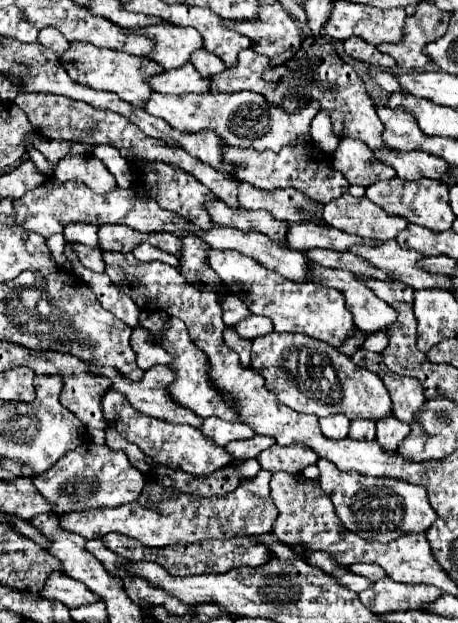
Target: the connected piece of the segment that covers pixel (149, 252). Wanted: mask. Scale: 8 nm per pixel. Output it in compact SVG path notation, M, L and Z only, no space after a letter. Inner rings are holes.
M141 243L139 247L135 247L133 255L135 255L137 259L141 259L141 261L151 261L151 259L159 259L159 261L167 261L169 265L177 267L177 257L175 257L175 255L167 255L165 251L161 253L161 251L157 249L157 247L151 247L149 243Z

